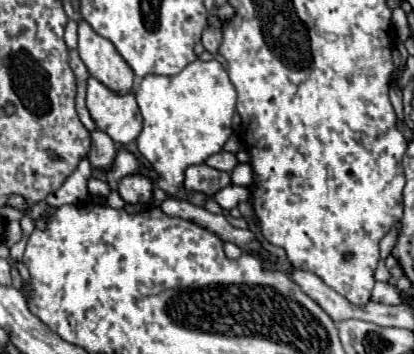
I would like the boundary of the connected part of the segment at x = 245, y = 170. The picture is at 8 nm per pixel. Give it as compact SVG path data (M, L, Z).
M249 162L237 164L235 170L231 172L231 180L233 180L233 184L237 184L237 186L249 188L249 186L253 184L253 178L255 178L255 172L253 172L253 166L251 166Z

